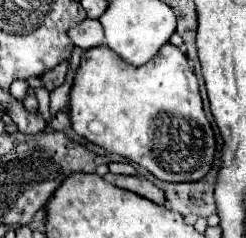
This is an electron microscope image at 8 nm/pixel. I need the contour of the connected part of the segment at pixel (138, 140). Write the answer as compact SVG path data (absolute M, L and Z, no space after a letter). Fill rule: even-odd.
M169 42L147 64L139 68L127 64L105 44L83 52L81 66L71 86L69 120L79 136L147 168L159 180L167 182L201 180L211 170L213 164L215 136L203 112L199 82L191 66L187 64L187 56Z

